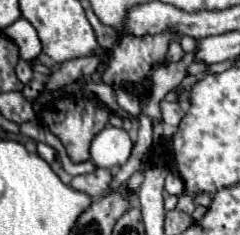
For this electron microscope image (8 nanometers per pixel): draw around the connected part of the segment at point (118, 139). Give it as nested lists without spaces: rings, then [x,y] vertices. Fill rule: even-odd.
[[[106,125],[90,145],[90,159],[96,167],[112,169],[128,161],[132,151],[132,139],[124,129]]]

